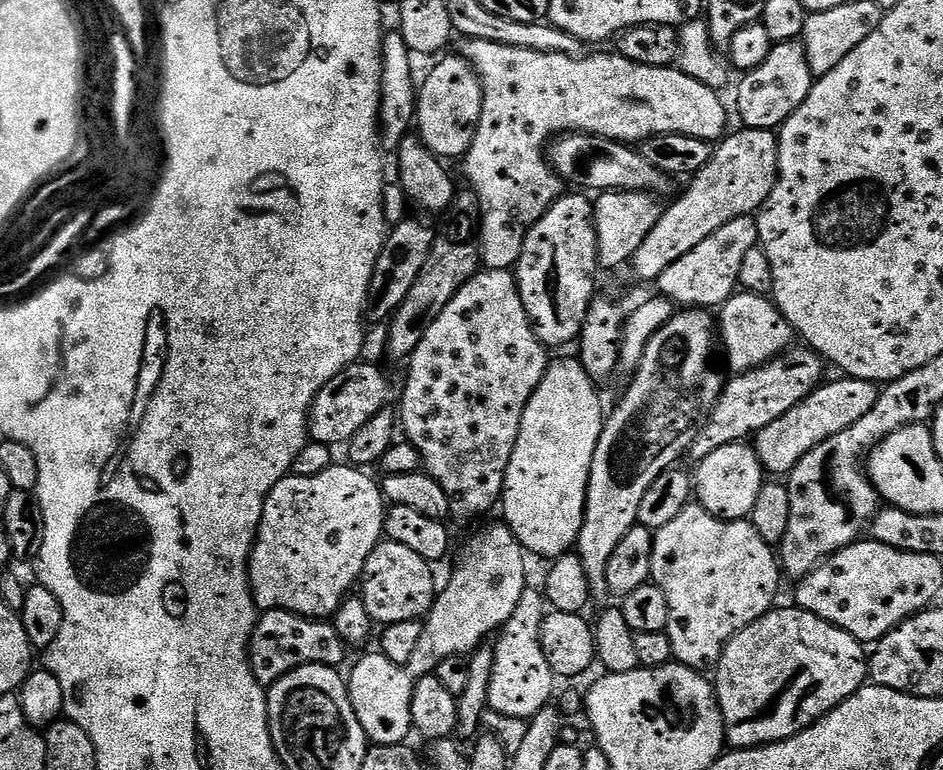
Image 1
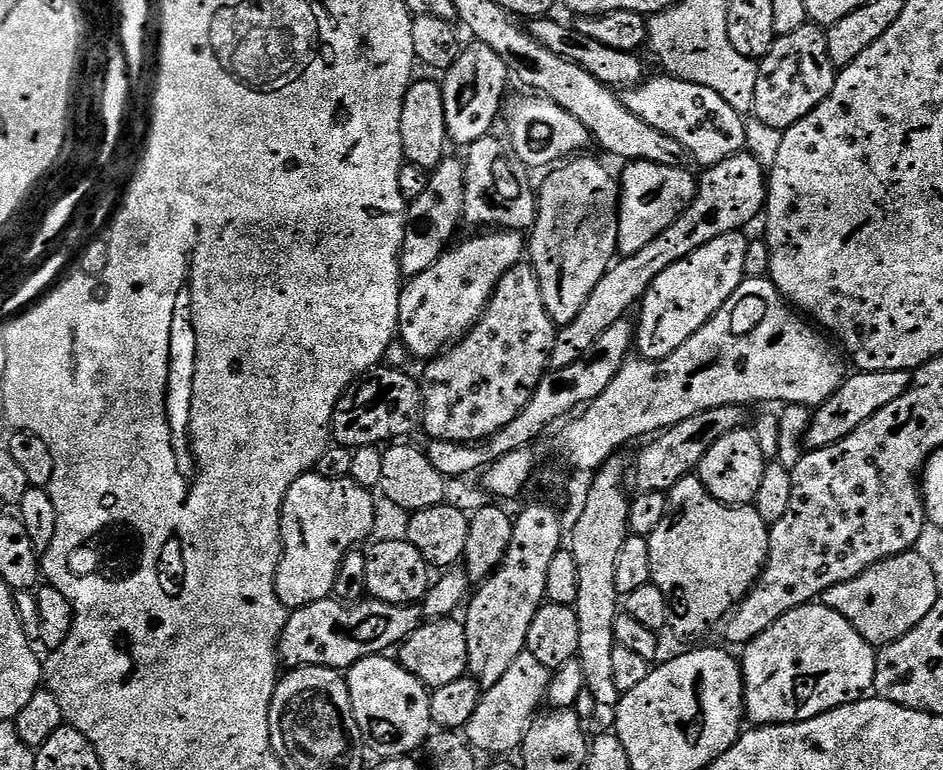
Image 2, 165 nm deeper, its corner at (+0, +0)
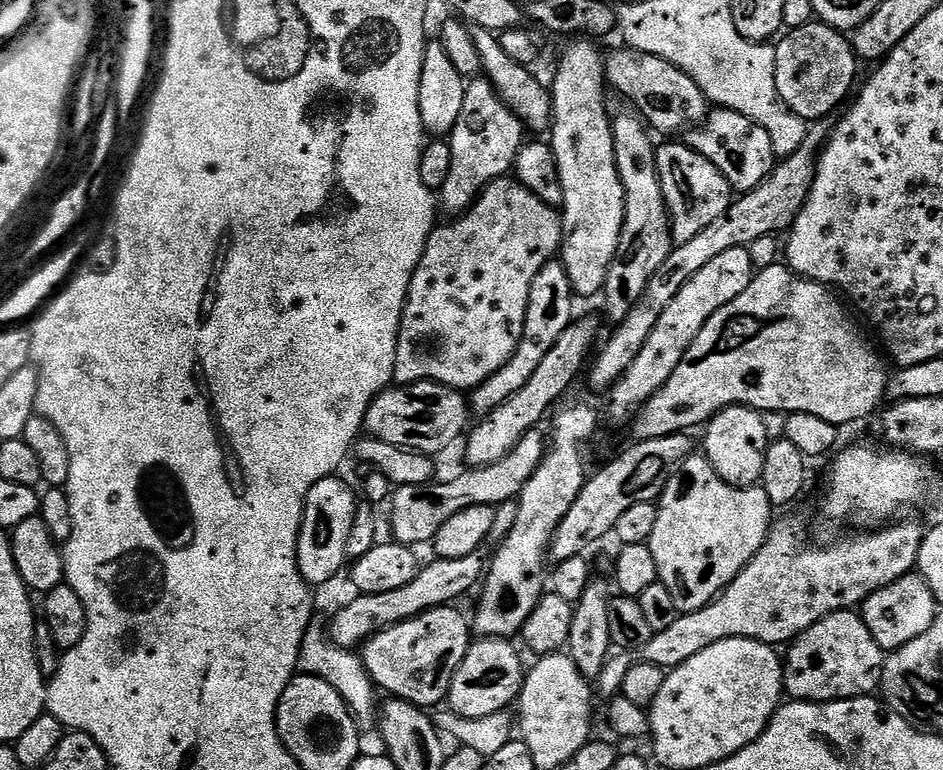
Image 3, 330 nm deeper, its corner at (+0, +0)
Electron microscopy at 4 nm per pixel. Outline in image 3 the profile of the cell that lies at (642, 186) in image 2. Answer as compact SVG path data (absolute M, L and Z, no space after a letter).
M661 143L656 150L656 165L668 207L668 217L672 220L673 245L690 242L690 238L702 234L710 222L715 222L722 218L722 214L726 214L734 199L732 183L724 177L722 170L718 170L718 166L714 166L714 162L702 158L702 154L689 148L687 143Z

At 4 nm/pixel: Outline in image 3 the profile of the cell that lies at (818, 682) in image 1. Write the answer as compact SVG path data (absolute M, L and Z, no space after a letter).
M855 611L835 612L822 618L796 637L787 652L784 690L793 701L852 700L855 696L872 696L880 687L886 653L874 642L863 615Z

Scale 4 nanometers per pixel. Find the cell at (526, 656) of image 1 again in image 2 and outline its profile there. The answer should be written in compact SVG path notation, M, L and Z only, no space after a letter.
M527 651L518 654L518 658L514 658L514 663L510 665L510 670L506 670L496 685L481 695L480 704L466 726L466 739L473 749L481 753L512 752L515 748L517 751L524 743L524 735L532 727L538 712L536 707L545 703L549 679L549 668L542 666L534 654Z

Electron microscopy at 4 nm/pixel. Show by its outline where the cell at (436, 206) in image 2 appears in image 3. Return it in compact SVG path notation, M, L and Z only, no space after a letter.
M476 78L464 89L462 114L458 114L458 122L447 141L451 154L450 174L446 186L440 188L438 204L449 212L449 217L455 218L467 212L492 181L507 177L515 169L520 149L526 143L526 129L505 106L491 82L487 78Z

